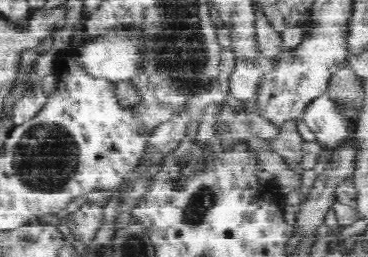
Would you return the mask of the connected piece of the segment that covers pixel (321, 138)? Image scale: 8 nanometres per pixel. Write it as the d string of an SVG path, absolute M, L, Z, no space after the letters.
M325 94L313 98L305 106L301 118L315 134L316 141L321 146L333 148L337 143L351 136L352 119L341 117L335 109L335 102L327 98Z

